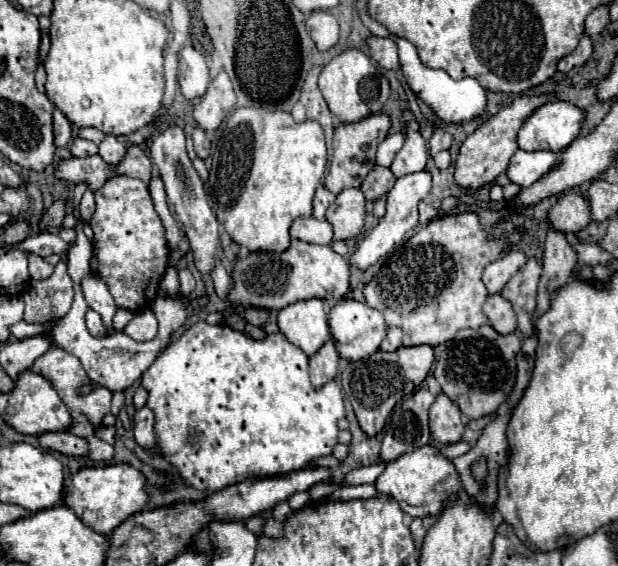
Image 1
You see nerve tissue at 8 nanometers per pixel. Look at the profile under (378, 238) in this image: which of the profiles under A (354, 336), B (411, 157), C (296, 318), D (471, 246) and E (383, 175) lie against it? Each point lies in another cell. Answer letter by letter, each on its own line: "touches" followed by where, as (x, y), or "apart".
A: apart
B: touches (411, 173)
C: apart
D: touches (396, 247)
E: touches (391, 188)

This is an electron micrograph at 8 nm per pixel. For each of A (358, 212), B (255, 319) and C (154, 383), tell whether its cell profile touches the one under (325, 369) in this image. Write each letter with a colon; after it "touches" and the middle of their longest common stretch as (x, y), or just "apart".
A: apart
B: apart
C: touches (310, 379)

